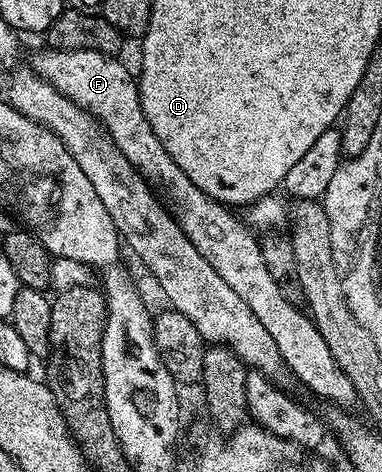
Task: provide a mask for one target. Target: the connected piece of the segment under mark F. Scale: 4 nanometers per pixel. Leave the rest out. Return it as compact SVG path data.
M49 46L43 47L43 49L43 52L36 53L34 60L32 59L35 73L48 81L56 90L60 90L60 94L64 94L72 102L76 102L76 106L88 110L88 114L92 114L106 127L107 134L112 138L112 142L116 142L120 154L124 154L124 158L128 158L128 162L132 162L136 171L146 179L146 183L154 189L166 207L170 209L170 215L178 223L180 230L184 230L184 234L188 234L188 242L192 242L192 246L196 246L196 250L200 250L200 254L204 254L204 258L208 258L212 270L216 270L216 274L220 274L220 278L224 278L224 282L228 282L228 286L232 286L232 290L236 290L236 294L240 294L240 298L244 298L244 302L248 302L248 310L252 310L252 314L256 314L256 318L260 318L260 326L264 326L264 330L268 330L272 342L276 342L276 350L280 354L285 371L287 373L290 371L304 387L315 392L322 399L331 400L329 402L331 405L343 410L357 409L359 403L356 386L352 386L348 374L344 374L344 370L340 370L336 358L332 358L332 350L328 350L328 342L324 342L314 321L301 307L298 309L288 297L282 296L283 285L276 283L272 274L268 274L268 266L264 266L264 254L259 237L251 231L243 219L241 221L238 217L233 216L230 213L233 211L227 205L221 204L218 200L210 200L208 194L204 194L192 182L192 178L188 178L188 174L184 174L184 170L180 170L180 166L176 166L176 162L172 162L172 154L168 154L168 150L164 150L160 138L156 138L152 126L148 126L148 118L144 118L140 106L140 94L135 73L129 72L121 64L121 59L105 56L96 50L56 50Z

